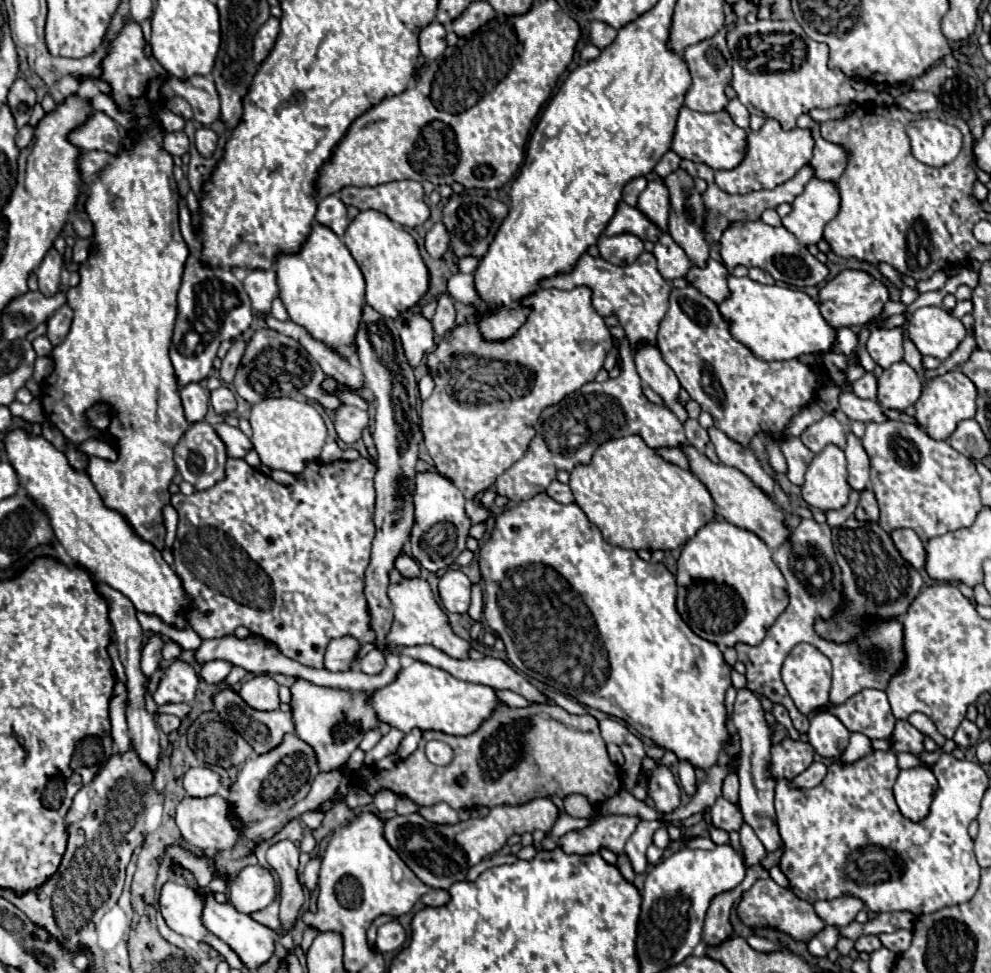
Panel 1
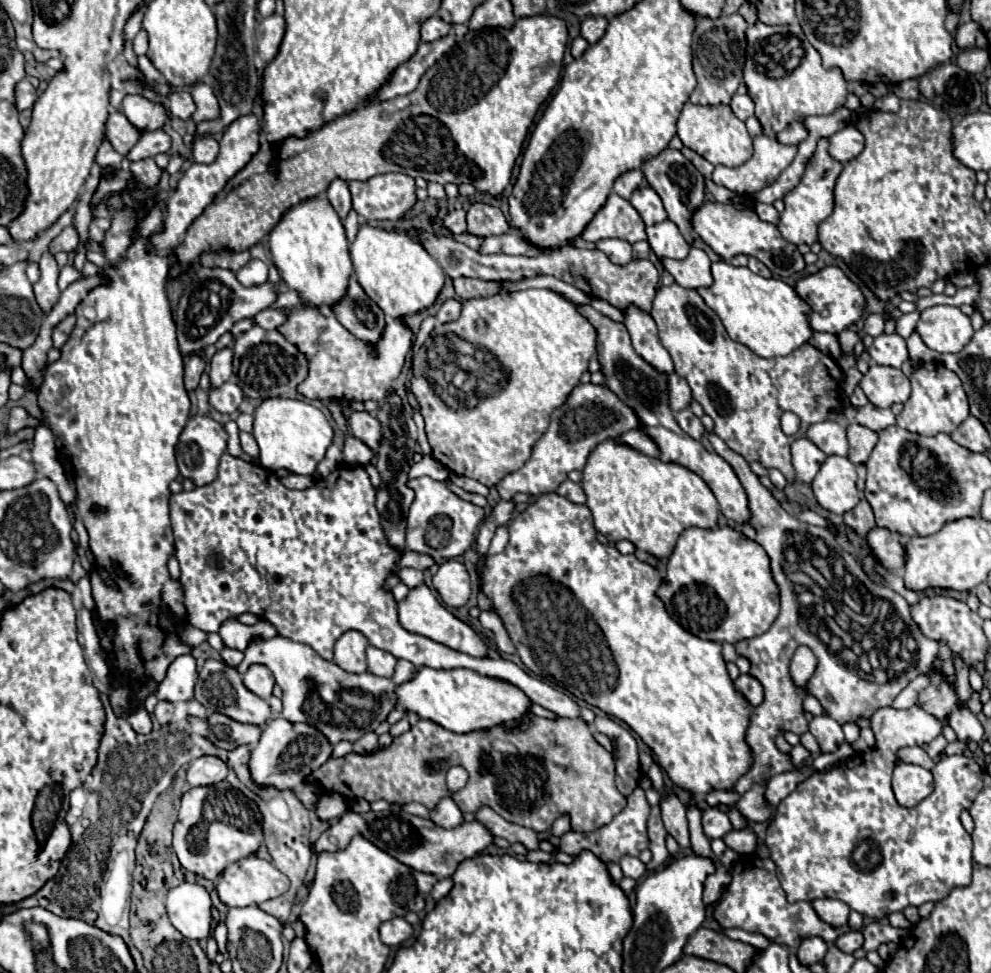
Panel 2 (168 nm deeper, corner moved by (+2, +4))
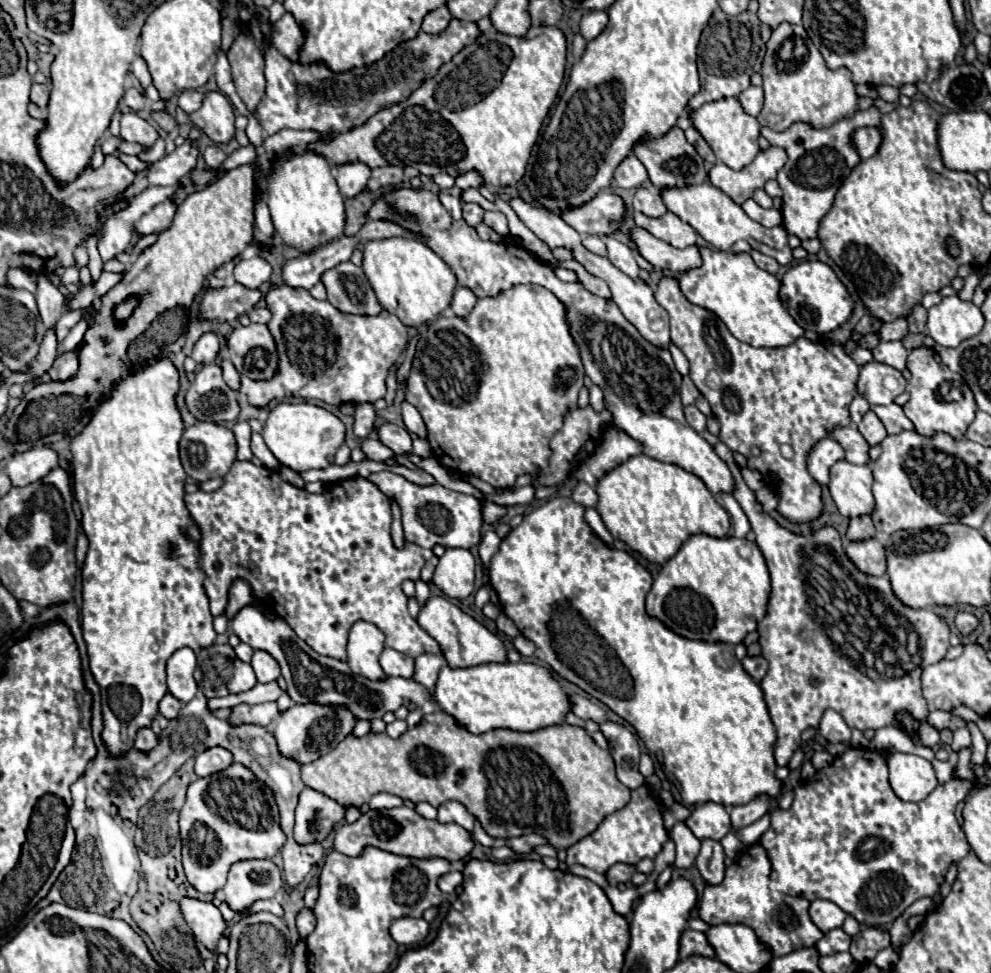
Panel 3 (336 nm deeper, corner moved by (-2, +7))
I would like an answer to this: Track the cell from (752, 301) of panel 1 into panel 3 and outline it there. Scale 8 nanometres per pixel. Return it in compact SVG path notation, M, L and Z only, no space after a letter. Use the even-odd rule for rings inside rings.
M701 248L703 266L679 274L681 292L689 302L715 312L729 332L755 348L783 348L791 346L803 336L803 328L791 320L791 314L779 298L781 280L755 266L749 254L729 254L721 250Z

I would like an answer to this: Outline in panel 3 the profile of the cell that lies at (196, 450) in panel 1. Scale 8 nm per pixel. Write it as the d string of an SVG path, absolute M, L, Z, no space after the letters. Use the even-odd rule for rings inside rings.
M197 422L193 426L189 426L183 432L183 438L179 442L179 454L181 454L181 464L187 472L187 476L191 476L195 482L205 482L211 478L221 478L227 474L229 466L235 460L235 436L233 432L223 426L223 424L215 424L215 422Z

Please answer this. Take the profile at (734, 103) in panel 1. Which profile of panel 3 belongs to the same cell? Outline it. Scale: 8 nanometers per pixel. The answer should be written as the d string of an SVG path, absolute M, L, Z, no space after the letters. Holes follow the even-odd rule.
M749 86L745 92L739 94L739 102L747 114L759 116L763 106L763 90L759 86Z

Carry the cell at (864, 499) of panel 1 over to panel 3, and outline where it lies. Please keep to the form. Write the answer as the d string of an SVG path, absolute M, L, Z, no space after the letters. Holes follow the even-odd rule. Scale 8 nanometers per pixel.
M867 514L851 518L849 530L847 530L849 540L865 540L865 538L873 538L873 536L875 536L875 528L873 528L873 522Z

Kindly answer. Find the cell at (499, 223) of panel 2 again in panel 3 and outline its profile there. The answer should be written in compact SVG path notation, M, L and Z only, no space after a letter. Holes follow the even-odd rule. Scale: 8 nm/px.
M485 212L483 222L485 222L489 228L493 228L497 234L509 236L509 226L507 226L505 214L501 214L501 212Z

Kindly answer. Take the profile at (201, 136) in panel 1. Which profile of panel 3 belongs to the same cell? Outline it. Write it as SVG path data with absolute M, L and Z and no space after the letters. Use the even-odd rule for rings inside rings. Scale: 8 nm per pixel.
M209 146L205 152L203 152L203 158L205 158L205 164L209 168L217 168L221 166L221 162L225 160L225 152L219 148L219 146Z

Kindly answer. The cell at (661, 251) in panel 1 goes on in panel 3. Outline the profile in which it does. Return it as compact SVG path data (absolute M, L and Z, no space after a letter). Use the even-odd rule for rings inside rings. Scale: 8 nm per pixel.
M633 212L633 220L637 222L639 228L645 228L655 238L659 238L675 248L687 248L687 246L695 244L697 232L689 224L681 222L673 212L667 212L661 218L649 218L649 216L643 216L641 212Z

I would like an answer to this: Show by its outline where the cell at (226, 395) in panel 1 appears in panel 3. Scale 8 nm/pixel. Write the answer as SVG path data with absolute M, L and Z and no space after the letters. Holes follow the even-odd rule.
M223 360L223 362L221 362L221 368L223 368L223 380L225 380L225 384L227 384L231 390L239 392L241 374L235 370L235 366L233 366L229 360Z

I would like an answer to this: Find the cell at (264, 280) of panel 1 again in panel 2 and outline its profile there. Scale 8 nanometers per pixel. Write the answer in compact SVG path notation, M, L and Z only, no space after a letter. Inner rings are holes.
M251 259L245 267L241 267L237 271L237 279L245 287L261 285L261 283L267 281L267 265L263 261L259 261L259 259Z

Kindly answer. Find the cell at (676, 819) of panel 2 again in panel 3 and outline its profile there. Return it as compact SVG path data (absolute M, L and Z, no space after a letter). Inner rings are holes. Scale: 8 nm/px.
M677 822L671 830L671 836L675 840L677 846L677 858L675 858L675 866L677 868L689 868L695 862L695 856L699 852L699 838L695 838L695 834L687 828L685 822Z

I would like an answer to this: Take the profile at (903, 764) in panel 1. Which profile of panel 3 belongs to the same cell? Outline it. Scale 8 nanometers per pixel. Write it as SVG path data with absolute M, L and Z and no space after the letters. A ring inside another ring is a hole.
M933 760L931 762L933 764L933 768L935 768L935 772L937 772L937 778L939 778L939 782L947 782L949 780L949 776L951 776L951 770L953 770L953 760L949 762L939 762L939 760Z

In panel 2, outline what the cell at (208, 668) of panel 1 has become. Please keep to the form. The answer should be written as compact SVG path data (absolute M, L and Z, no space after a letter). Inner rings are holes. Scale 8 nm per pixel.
M225 647L225 649L221 651L221 659L223 659L227 665L231 665L231 667L237 667L237 665L243 661L243 651Z

